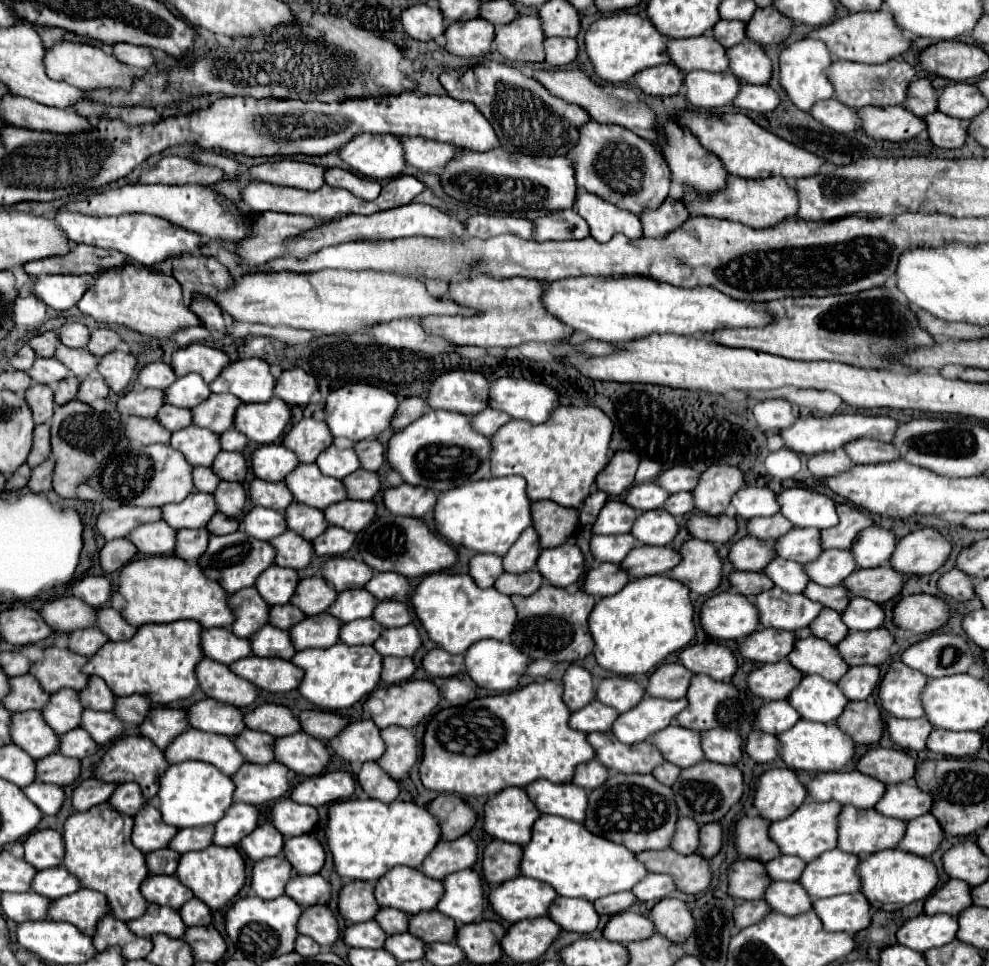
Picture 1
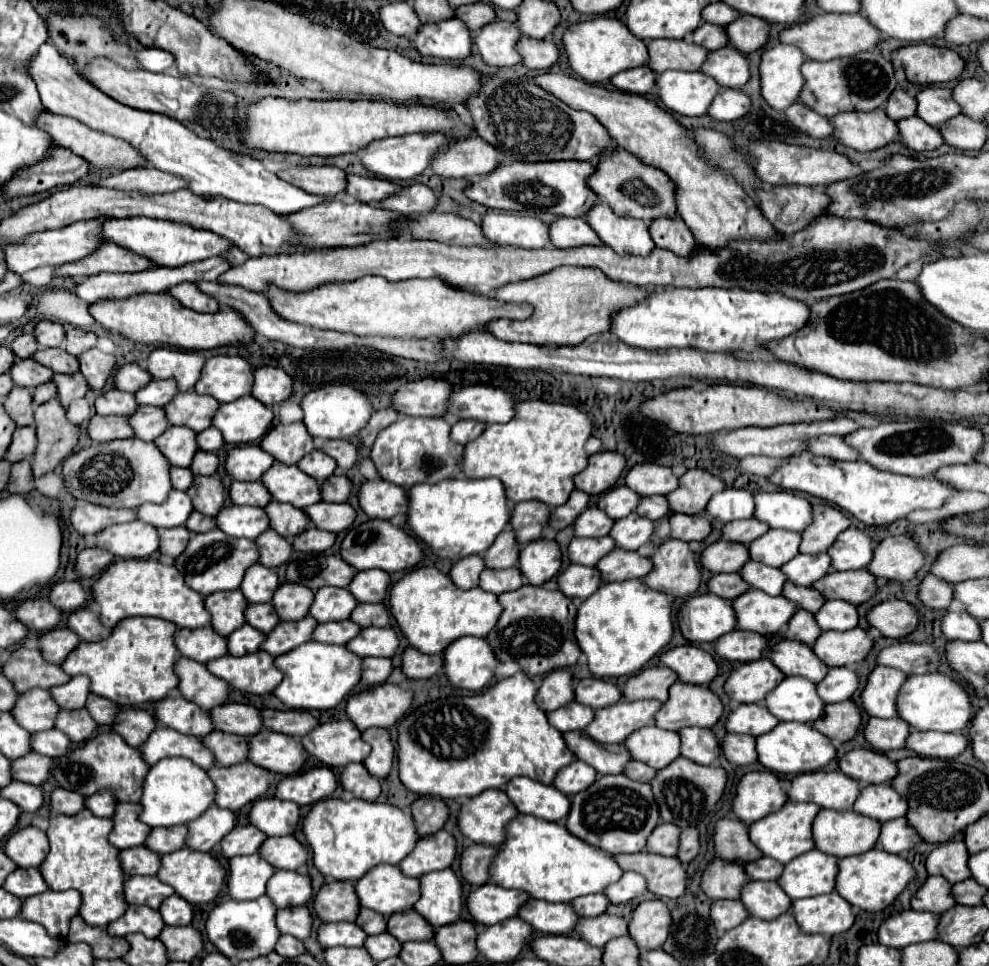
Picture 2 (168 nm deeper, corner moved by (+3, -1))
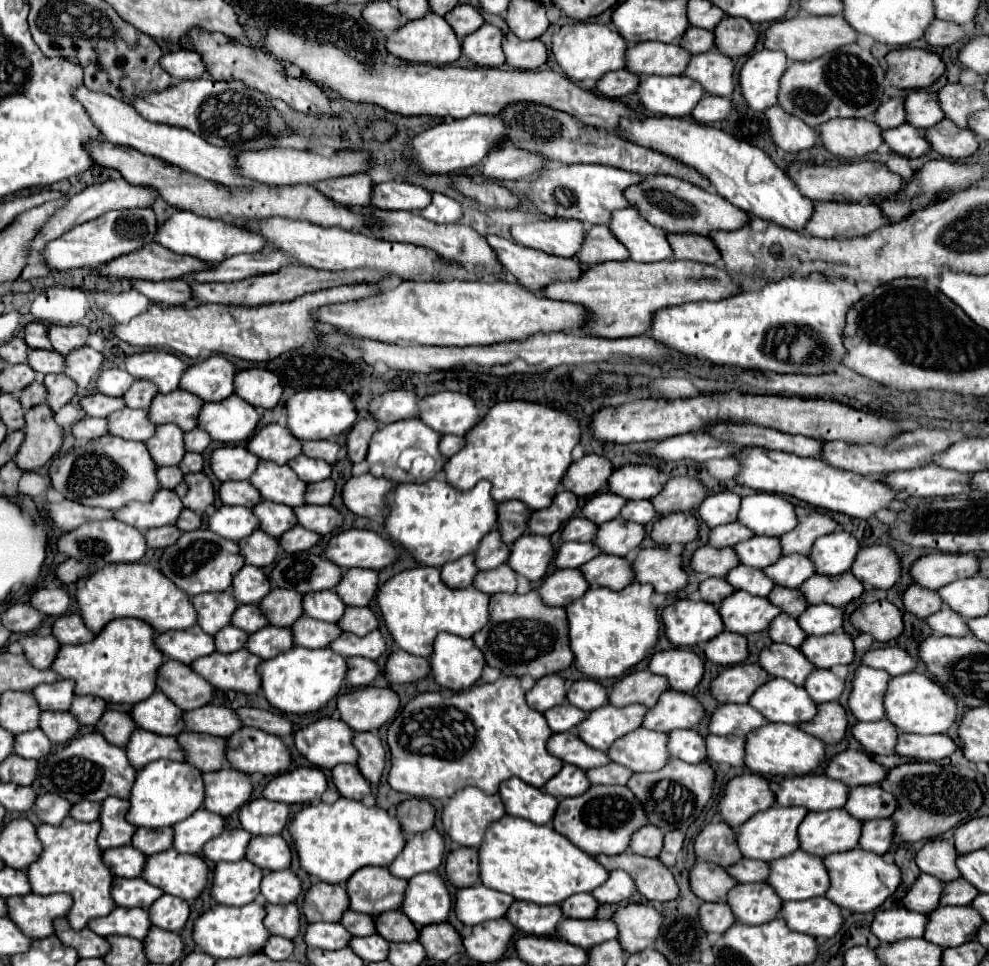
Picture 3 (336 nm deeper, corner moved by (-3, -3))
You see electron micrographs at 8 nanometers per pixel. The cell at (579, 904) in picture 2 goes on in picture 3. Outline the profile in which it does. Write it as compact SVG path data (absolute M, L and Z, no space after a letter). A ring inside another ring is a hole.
M575 894L559 904L565 918L593 918L599 904L591 894Z

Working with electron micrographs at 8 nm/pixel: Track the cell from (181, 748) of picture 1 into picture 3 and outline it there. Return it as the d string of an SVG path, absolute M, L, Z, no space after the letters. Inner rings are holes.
M141 728L133 730L133 734L129 738L129 746L125 746L125 754L137 770L141 770L145 764L155 762L159 758L185 760L185 752L177 744L175 738L151 734L151 732L145 732Z

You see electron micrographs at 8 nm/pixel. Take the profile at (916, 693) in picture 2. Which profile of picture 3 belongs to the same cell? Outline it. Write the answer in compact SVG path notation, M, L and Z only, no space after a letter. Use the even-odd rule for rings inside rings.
M921 672L901 674L889 680L887 694L883 698L887 720L899 730L909 734L941 734L957 722L957 706L951 694L947 694L937 682L927 678Z

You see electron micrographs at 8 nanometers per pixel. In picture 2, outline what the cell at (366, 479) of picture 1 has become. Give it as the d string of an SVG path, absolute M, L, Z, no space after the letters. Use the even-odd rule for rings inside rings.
M333 474L323 482L321 490L323 490L325 502L347 502L353 490L353 484L345 474Z

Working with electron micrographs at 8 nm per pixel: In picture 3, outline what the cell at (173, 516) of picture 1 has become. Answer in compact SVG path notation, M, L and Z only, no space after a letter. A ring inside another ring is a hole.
M159 490L153 502L129 502L129 506L115 510L115 518L145 532L149 528L175 524L183 504L173 490Z

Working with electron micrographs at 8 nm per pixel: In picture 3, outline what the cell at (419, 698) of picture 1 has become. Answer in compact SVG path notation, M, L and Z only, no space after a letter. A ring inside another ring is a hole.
M357 688L337 696L341 720L355 732L377 730L399 710L399 698L391 688Z

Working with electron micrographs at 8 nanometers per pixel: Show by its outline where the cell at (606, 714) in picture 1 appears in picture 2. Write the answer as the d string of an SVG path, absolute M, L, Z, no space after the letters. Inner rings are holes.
M571 702L567 708L559 708L549 716L549 722L559 730L559 732L571 732L571 730L585 730L587 724L591 724L595 710L587 708L585 704Z

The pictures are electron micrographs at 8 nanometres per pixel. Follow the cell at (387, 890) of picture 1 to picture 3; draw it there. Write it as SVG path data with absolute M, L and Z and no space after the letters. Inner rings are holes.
M367 866L365 870L357 870L357 874L353 874L353 878L349 878L349 882L347 882L349 908L355 912L361 912L361 914L369 914L369 916L383 914L387 910L397 910L403 902L405 886L407 886L407 880L391 876L391 872L387 868Z

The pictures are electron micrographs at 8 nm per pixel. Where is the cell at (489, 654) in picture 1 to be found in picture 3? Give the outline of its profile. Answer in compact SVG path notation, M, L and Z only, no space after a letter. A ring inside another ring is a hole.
M439 634L435 638L429 662L435 682L453 692L471 688L485 668L485 658L473 640L455 634Z

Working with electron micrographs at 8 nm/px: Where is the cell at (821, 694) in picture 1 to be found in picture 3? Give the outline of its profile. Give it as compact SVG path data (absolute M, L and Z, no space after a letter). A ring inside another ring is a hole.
M769 678L769 682L753 692L749 706L757 708L767 722L799 724L817 714L817 704L813 704L809 694L785 678Z

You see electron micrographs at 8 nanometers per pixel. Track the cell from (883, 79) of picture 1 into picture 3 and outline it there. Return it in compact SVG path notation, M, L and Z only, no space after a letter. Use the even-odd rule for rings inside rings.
M849 44L809 62L793 62L781 78L777 100L785 112L813 128L833 118L871 118L873 110L877 110L885 98L883 78L885 70L873 54L857 44Z

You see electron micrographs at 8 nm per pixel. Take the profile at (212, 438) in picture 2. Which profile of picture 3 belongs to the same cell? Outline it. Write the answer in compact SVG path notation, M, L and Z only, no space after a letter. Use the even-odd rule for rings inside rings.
M199 428L185 432L185 450L189 452L203 452L209 446L209 442L209 434L205 434Z

